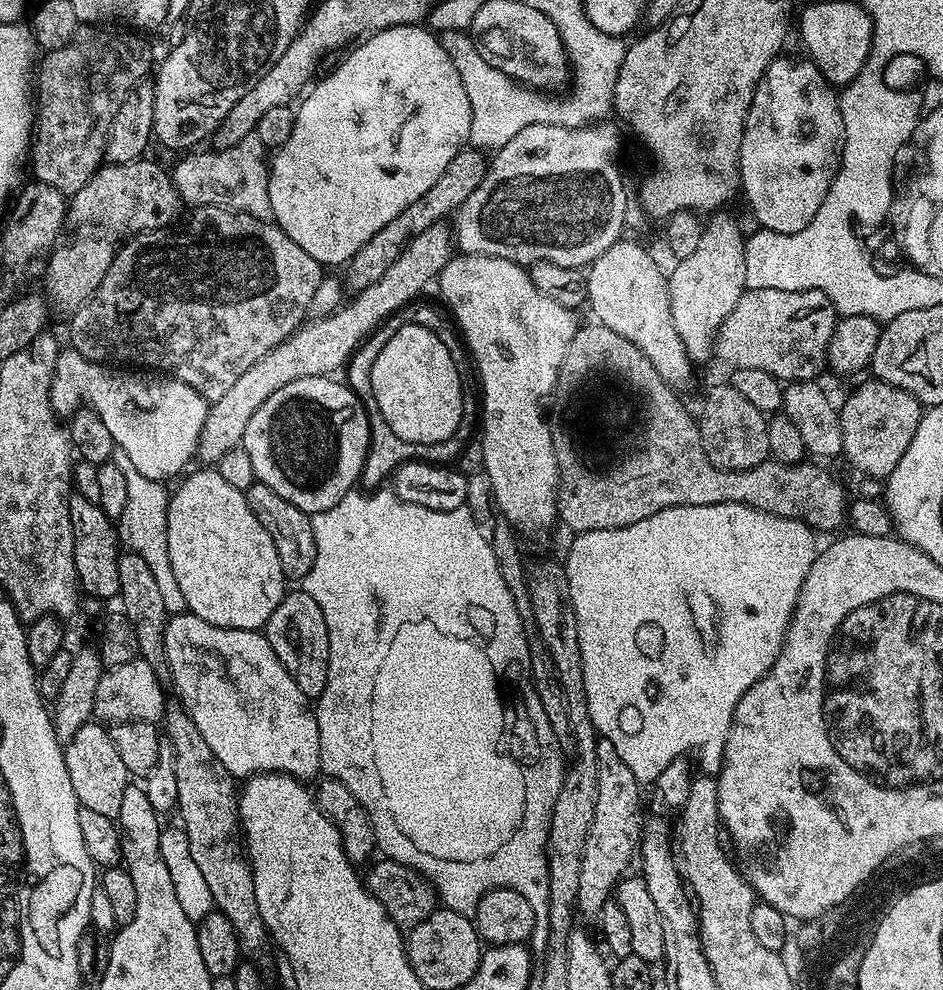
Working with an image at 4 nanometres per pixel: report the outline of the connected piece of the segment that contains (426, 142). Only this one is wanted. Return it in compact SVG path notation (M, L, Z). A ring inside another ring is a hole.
M419 24L394 26L359 41L351 52L352 54L326 80L317 79L307 95L299 101L300 108L295 109L294 130L290 130L290 138L286 138L283 146L275 149L268 169L271 219L276 227L282 229L294 242L298 242L298 246L302 246L302 250L306 250L306 254L310 254L310 258L317 260L321 266L347 265L352 255L362 246L366 246L366 242L370 242L370 238L374 238L374 234L378 234L378 230L382 230L386 222L394 222L394 218L398 218L398 214L402 214L406 206L418 202L418 198L422 198L422 194L426 194L426 190L430 190L430 186L434 186L434 182L442 178L446 166L450 166L452 159L465 147L470 134L472 115L470 98L466 98L466 86L462 86L462 78L458 70L454 70L454 62L450 62L450 54L446 54L435 31Z

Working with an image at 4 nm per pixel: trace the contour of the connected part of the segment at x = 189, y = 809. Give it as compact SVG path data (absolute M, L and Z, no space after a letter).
M169 707L165 711L162 732L167 743L168 740L172 743L170 755L174 762L174 778L178 778L176 808L180 812L179 823L190 842L190 855L194 857L194 862L198 862L198 870L202 870L206 886L210 886L215 911L230 918L230 926L234 926L241 953L249 961L260 962L268 952L268 944L270 948L270 937L266 922L262 922L262 914L258 910L252 865L242 839L237 781L210 750L185 707Z

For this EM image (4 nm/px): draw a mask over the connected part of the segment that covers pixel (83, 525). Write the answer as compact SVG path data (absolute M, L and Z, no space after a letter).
M79 494L68 497L70 506L70 522L74 533L74 558L77 579L81 589L88 595L97 596L100 600L119 597L120 579L118 578L118 562L122 555L120 537L116 535L112 521L99 504L87 501Z

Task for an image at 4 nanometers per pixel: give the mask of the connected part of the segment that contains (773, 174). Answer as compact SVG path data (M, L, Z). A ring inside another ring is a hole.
M777 58L772 61L772 65L764 73L764 78L756 83L752 105L746 114L746 122L744 123L742 150L740 151L740 186L742 196L748 199L748 204L752 207L752 212L756 215L757 222L760 223L757 225L769 232L794 234L811 222L814 214L818 214L818 206L822 206L822 198L826 198L826 194L832 185L832 180L840 168L840 155L844 152L844 123L842 122L842 110L840 109L837 89L829 84L828 79L816 69L816 65L812 63L811 59L803 59L783 60L783 58Z

